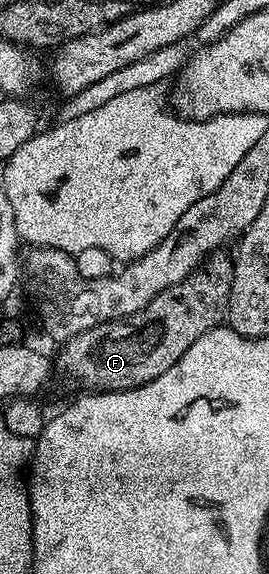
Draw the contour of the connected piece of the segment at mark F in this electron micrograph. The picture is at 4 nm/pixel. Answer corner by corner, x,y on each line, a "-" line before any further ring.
226,254
208,256
184,282
164,290
144,306
136,314
126,317
124,320
110,320
107,324
96,326
92,330
84,330
76,334
71,340
61,345
62,353
56,356
56,368
63,372
70,380
83,384
86,390
121,390
123,388
138,388
142,384
152,382
164,374
208,330
219,327
226,319
226,307
232,294
232,278
234,277
234,261

